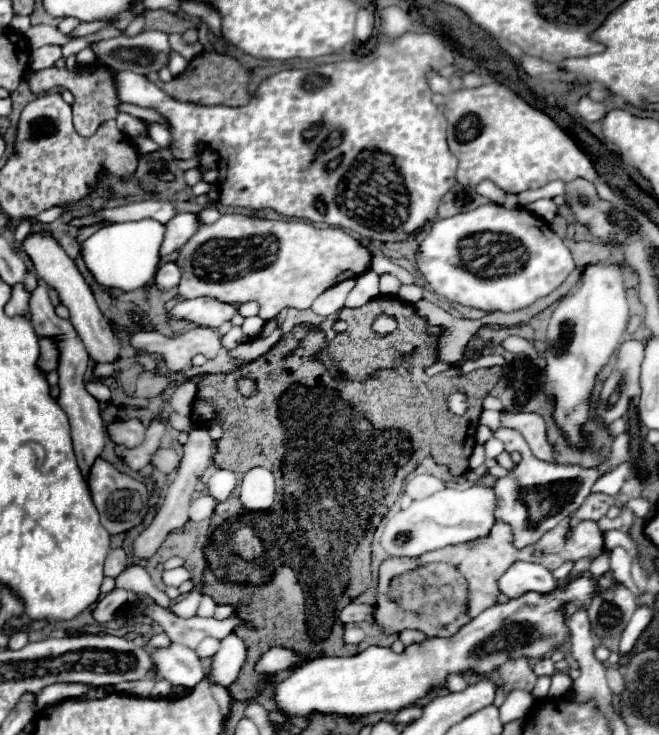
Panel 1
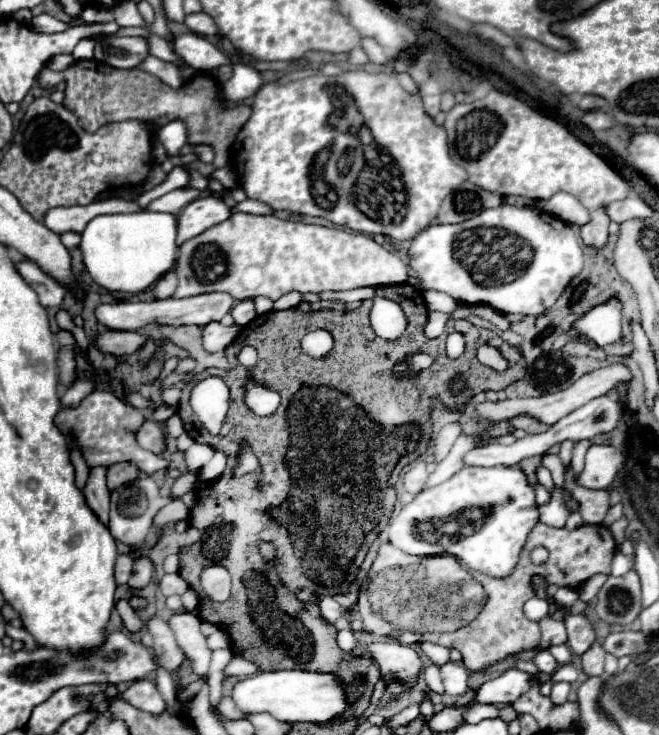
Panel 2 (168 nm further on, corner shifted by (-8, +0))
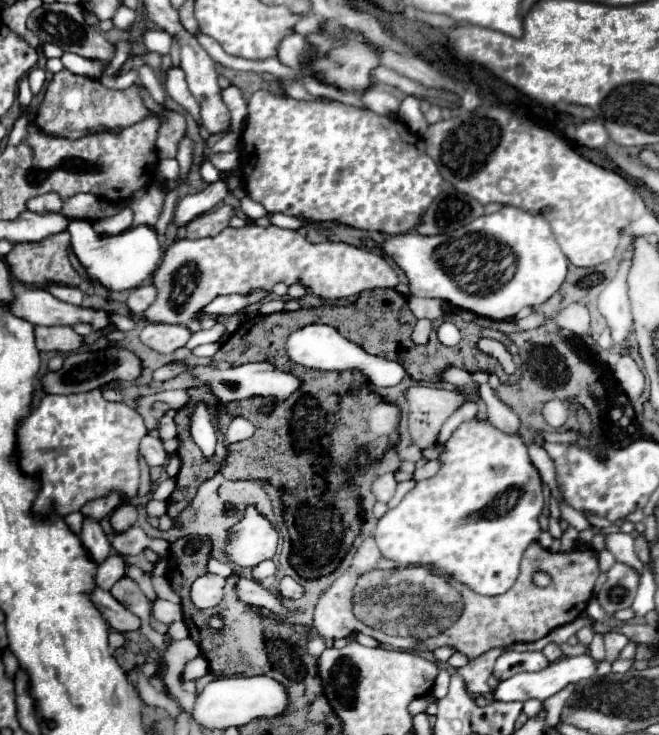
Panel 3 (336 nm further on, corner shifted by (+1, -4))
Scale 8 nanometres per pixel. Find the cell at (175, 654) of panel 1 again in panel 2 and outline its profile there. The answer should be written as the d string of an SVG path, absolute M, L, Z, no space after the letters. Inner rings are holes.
M155 616L155 618L151 618L147 622L147 630L155 638L153 656L157 656L159 666L165 668L167 672L179 672L179 668L183 666L183 662L187 660L187 656L179 648L179 644L177 644L177 640L175 640L169 624L165 620L161 620L159 616Z

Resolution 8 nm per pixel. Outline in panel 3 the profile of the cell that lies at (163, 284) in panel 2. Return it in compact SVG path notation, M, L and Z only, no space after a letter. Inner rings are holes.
M144 284L144 286L138 286L130 292L126 306L130 308L130 312L142 314L152 304L154 298L156 298L156 288L152 288L152 284Z

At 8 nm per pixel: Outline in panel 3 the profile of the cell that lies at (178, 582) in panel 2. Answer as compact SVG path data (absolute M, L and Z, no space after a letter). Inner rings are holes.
M130 526L130 528L124 530L124 532L114 532L112 538L110 538L110 544L112 544L112 548L114 548L118 554L132 556L132 554L140 554L144 548L148 548L150 538L144 534L142 528Z

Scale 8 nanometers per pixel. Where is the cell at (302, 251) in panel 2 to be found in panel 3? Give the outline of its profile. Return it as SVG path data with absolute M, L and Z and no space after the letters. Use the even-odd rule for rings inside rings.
M248 224L244 228L226 228L214 238L188 240L170 244L160 266L152 274L158 290L156 300L144 312L148 322L196 326L198 314L220 294L244 294L252 288L268 288L274 284L302 284L320 298L338 300L374 288L396 288L398 276L380 256L360 246L342 242L310 244L296 230L278 226L262 228Z

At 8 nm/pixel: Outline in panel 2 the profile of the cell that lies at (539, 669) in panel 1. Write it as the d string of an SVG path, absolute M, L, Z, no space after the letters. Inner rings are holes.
M541 650L541 652L537 652L535 654L535 660L533 660L533 664L541 670L541 672L547 672L547 674L553 674L557 668L559 668L559 664L557 664L557 660L547 652L547 650Z

